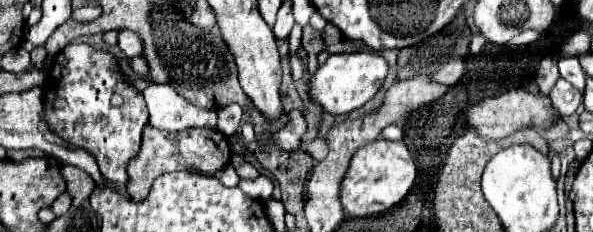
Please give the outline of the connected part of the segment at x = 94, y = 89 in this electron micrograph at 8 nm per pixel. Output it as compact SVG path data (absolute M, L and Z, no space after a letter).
M84 43L66 46L46 75L46 107L42 117L48 129L68 145L88 151L108 181L128 183L128 163L140 153L148 109L142 93L124 79L112 53Z

